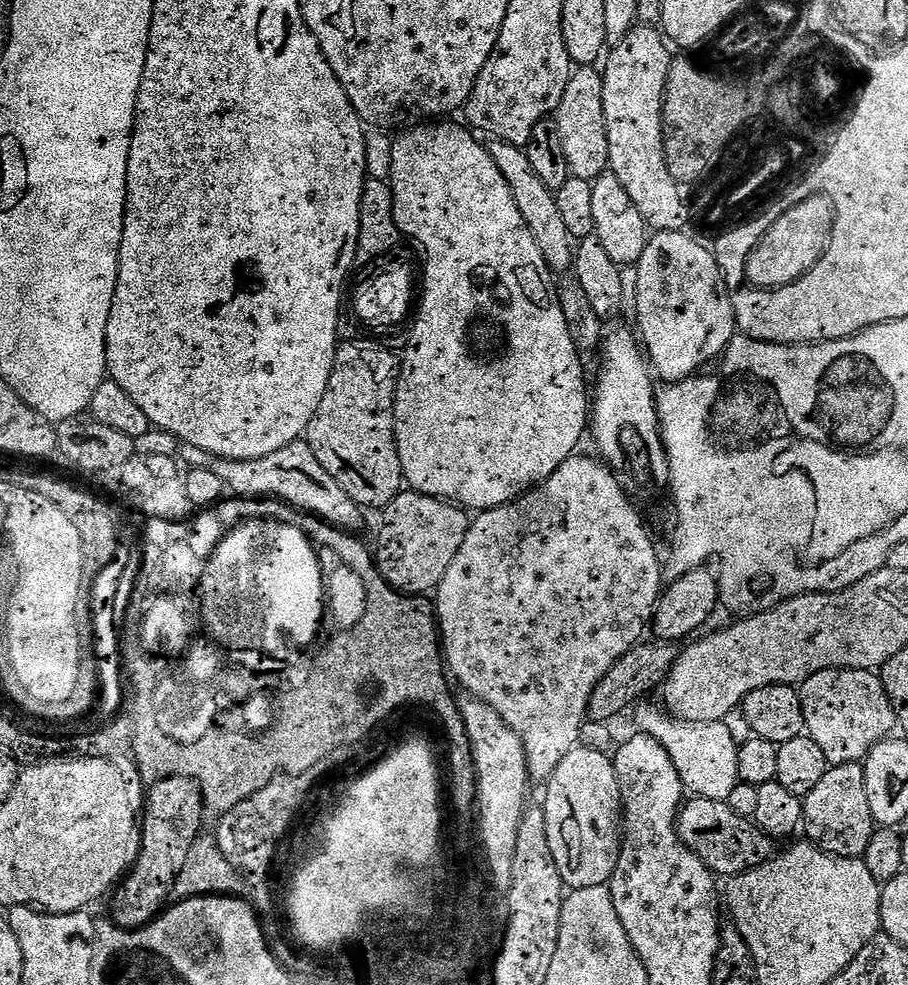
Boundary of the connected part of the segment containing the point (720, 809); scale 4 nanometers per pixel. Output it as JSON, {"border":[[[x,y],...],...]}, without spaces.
{"border":[[[692,798],[681,807],[676,818],[680,841],[720,878],[741,876],[743,872],[771,860],[774,855],[773,837],[761,832],[751,819],[743,820],[738,813],[732,812],[732,806],[722,800]]]}

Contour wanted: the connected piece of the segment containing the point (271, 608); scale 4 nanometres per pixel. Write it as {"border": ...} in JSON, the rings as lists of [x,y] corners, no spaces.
{"border":[[[250,520],[240,524],[215,546],[198,587],[198,616],[200,614],[208,627],[207,635],[220,648],[280,658],[297,650],[307,650],[317,643],[321,635],[320,619],[326,616],[325,581],[316,550],[302,529],[274,520]]]}

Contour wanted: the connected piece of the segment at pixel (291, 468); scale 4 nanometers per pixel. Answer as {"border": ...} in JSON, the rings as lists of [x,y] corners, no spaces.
{"border":[[[151,428],[140,437],[133,439],[133,453],[144,458],[164,458],[180,460],[186,468],[204,468],[219,476],[225,489],[239,498],[275,498],[286,505],[343,530],[355,529],[356,514],[359,505],[353,503],[344,491],[336,484],[314,458],[307,441],[299,440],[284,446],[281,450],[260,459],[226,460],[211,456],[208,451],[198,450],[193,444],[185,444],[176,436]]]}

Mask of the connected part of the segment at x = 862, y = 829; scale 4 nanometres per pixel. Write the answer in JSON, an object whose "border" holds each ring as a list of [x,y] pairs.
{"border":[[[863,763],[838,764],[827,769],[816,786],[802,798],[802,832],[807,839],[831,856],[860,858],[874,844],[874,821],[866,802]]]}

